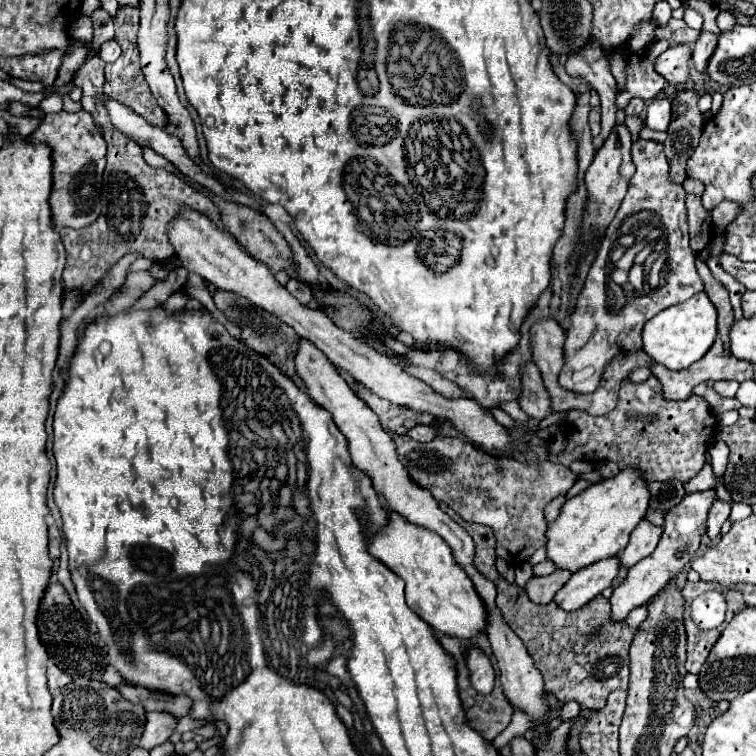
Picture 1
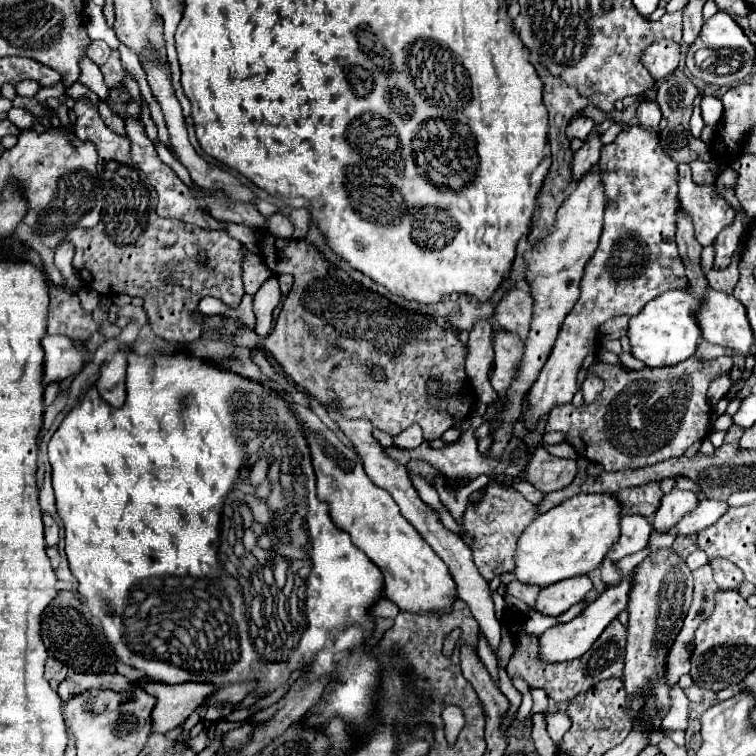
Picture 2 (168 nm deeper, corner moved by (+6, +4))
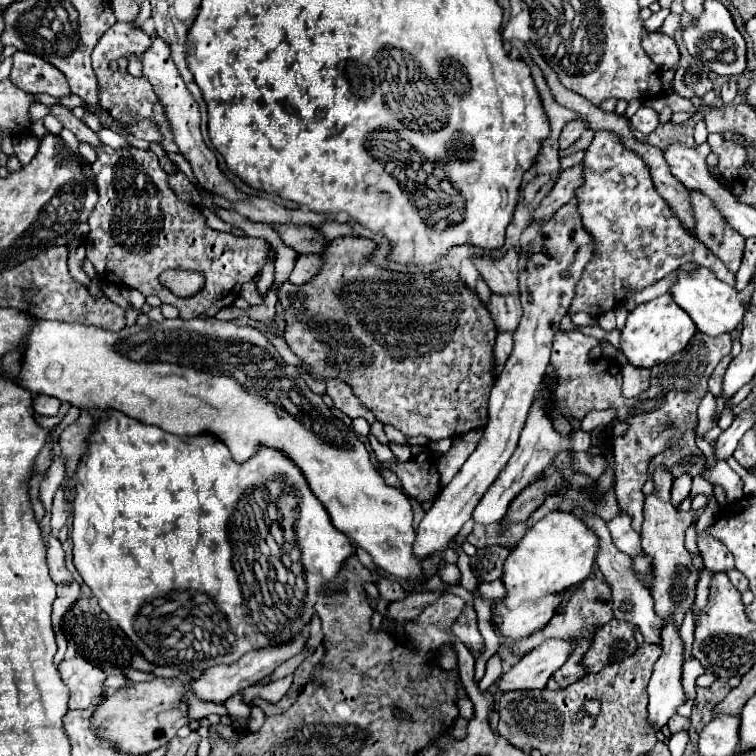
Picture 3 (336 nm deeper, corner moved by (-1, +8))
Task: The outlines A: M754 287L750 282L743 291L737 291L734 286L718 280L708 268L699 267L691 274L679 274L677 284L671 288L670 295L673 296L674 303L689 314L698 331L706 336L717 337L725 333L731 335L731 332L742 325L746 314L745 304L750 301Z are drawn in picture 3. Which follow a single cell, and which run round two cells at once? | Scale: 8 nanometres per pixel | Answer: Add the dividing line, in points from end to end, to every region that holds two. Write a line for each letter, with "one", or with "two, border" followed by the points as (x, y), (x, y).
A: one

